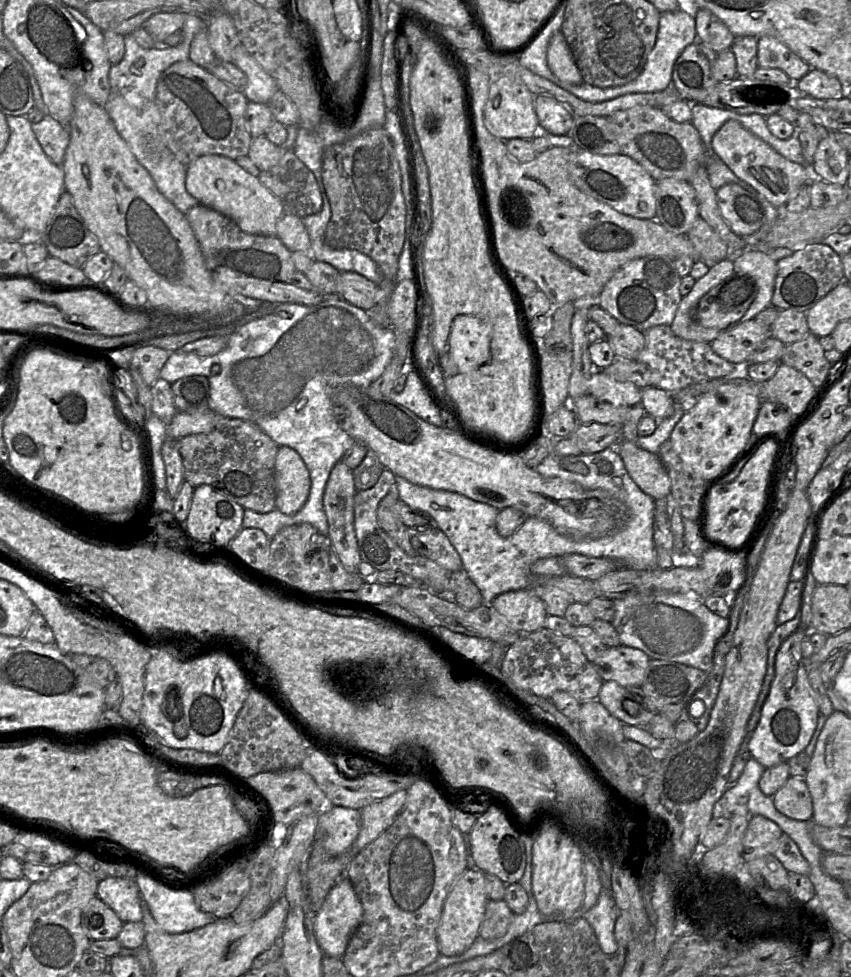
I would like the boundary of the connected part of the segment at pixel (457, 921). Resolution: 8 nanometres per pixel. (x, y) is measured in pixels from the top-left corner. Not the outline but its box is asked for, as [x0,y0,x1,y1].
[436,869,488,955]

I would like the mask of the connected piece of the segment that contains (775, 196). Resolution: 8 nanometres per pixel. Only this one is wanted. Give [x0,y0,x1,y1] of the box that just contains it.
[711,120,814,208]

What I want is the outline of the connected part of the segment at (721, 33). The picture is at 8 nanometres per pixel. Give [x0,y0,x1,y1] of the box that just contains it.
[695,8,735,53]

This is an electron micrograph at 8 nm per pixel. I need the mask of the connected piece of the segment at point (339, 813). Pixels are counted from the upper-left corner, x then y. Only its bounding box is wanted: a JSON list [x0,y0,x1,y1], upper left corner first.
[314,805,360,855]

